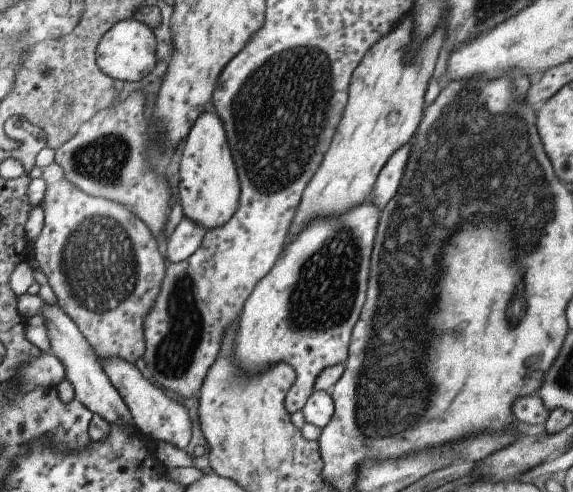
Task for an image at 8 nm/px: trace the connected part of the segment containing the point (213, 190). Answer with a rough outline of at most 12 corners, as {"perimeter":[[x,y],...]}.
{"perimeter":[[199,117],[185,141],[183,215],[228,224],[242,182],[226,127]]}

